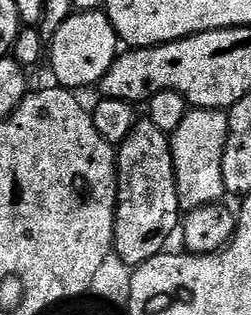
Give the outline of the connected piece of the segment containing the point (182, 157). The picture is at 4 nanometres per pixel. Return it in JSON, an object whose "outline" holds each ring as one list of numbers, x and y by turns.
{"outline":[[200,107,187,110,180,129,170,135,170,148,176,169,178,196,189,209,219,202,226,195,224,185,224,149,230,132,230,117,225,110]]}

